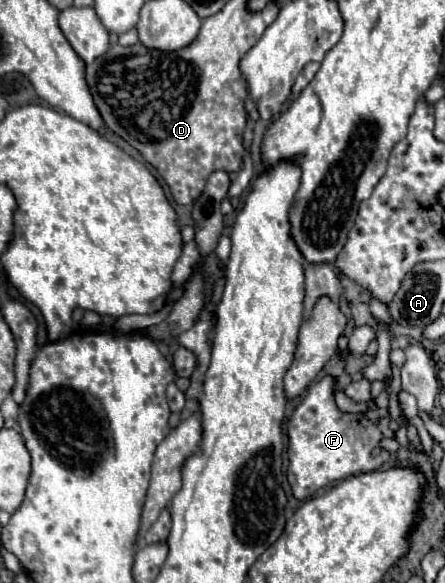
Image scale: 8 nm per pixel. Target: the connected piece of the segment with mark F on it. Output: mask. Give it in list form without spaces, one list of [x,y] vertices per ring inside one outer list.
[[[330,378],[310,384],[302,402],[296,406],[288,420],[288,482],[298,500],[310,498],[328,482],[344,480],[346,476],[372,472],[388,462],[388,452],[372,456],[374,446],[382,440],[376,422],[366,420],[362,414],[344,414],[336,408],[334,392],[330,392]]]

